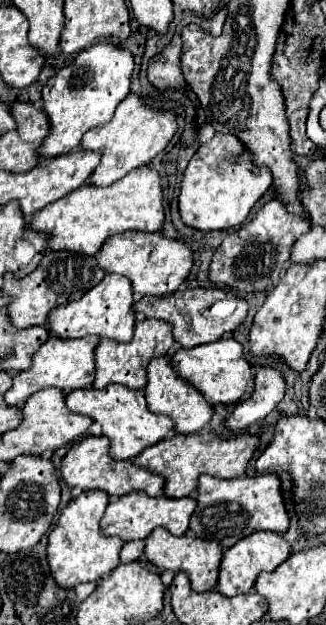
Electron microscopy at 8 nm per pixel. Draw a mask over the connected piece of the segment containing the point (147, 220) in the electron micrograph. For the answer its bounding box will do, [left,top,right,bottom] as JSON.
[31,166,165,256]

